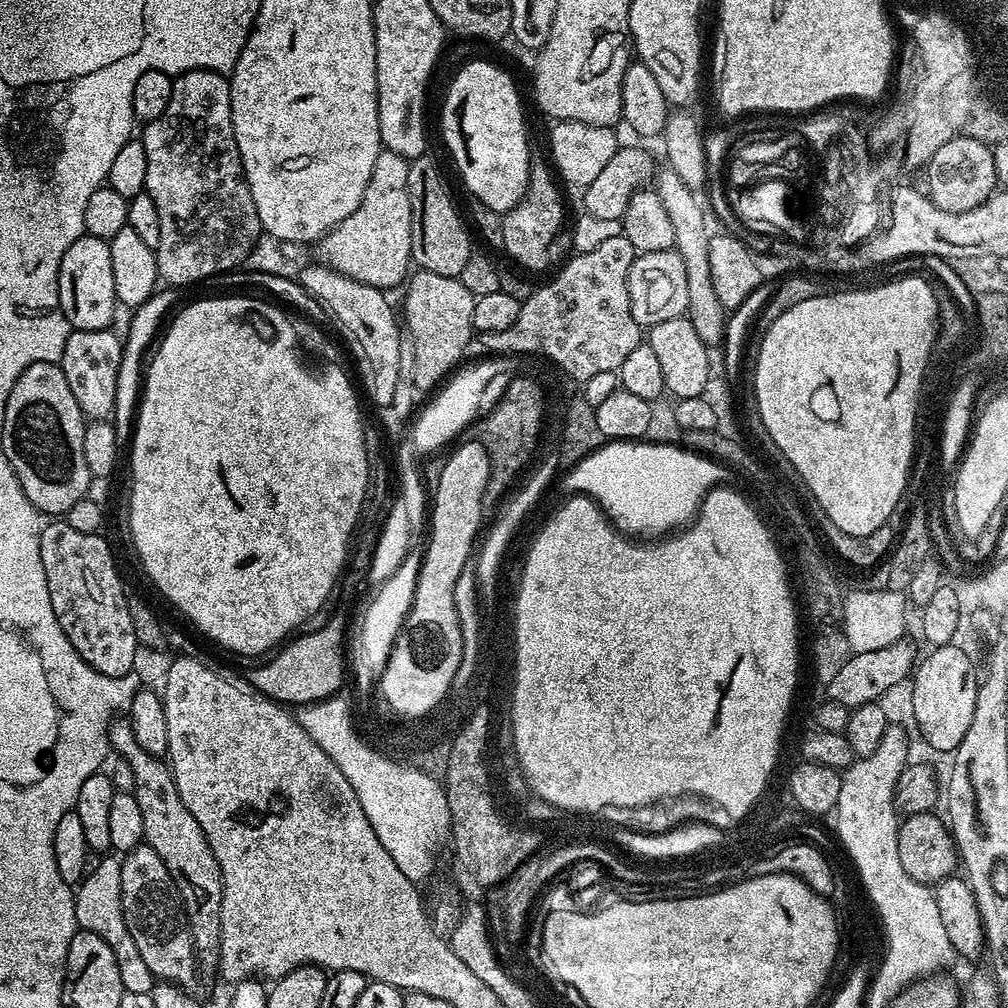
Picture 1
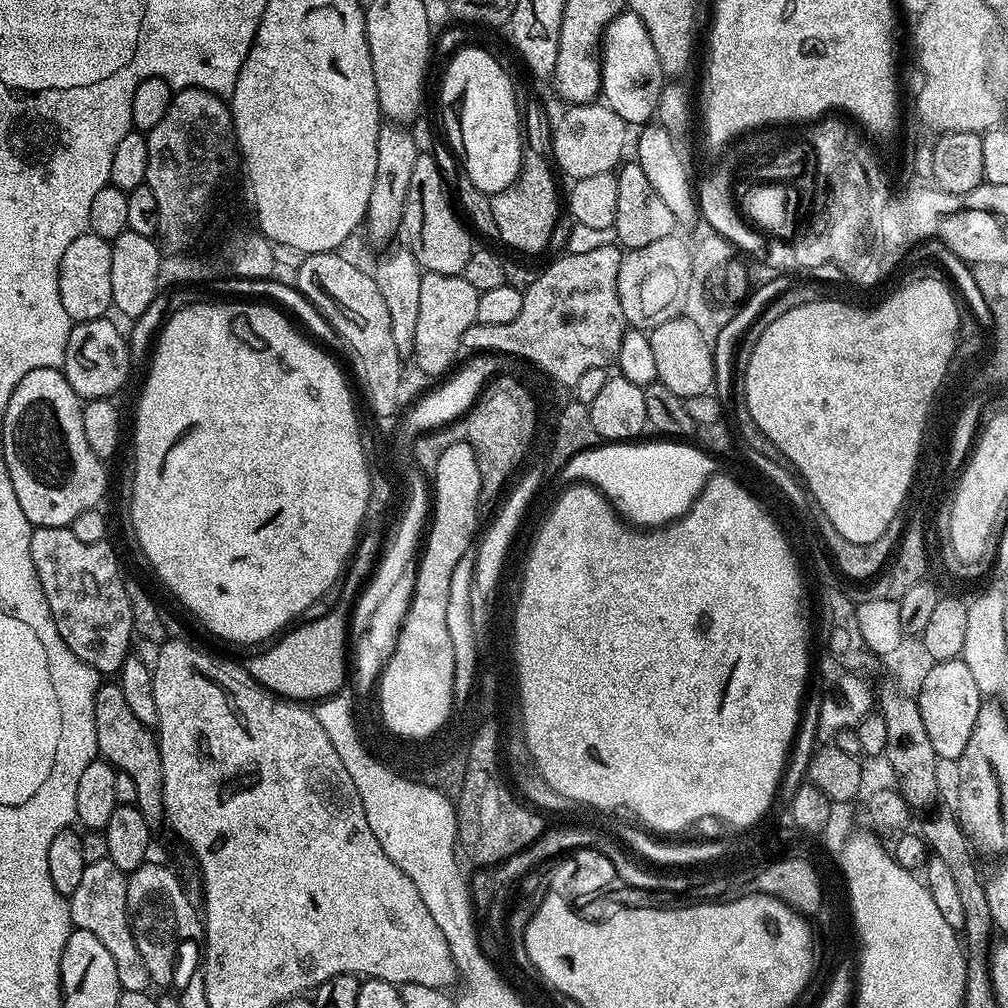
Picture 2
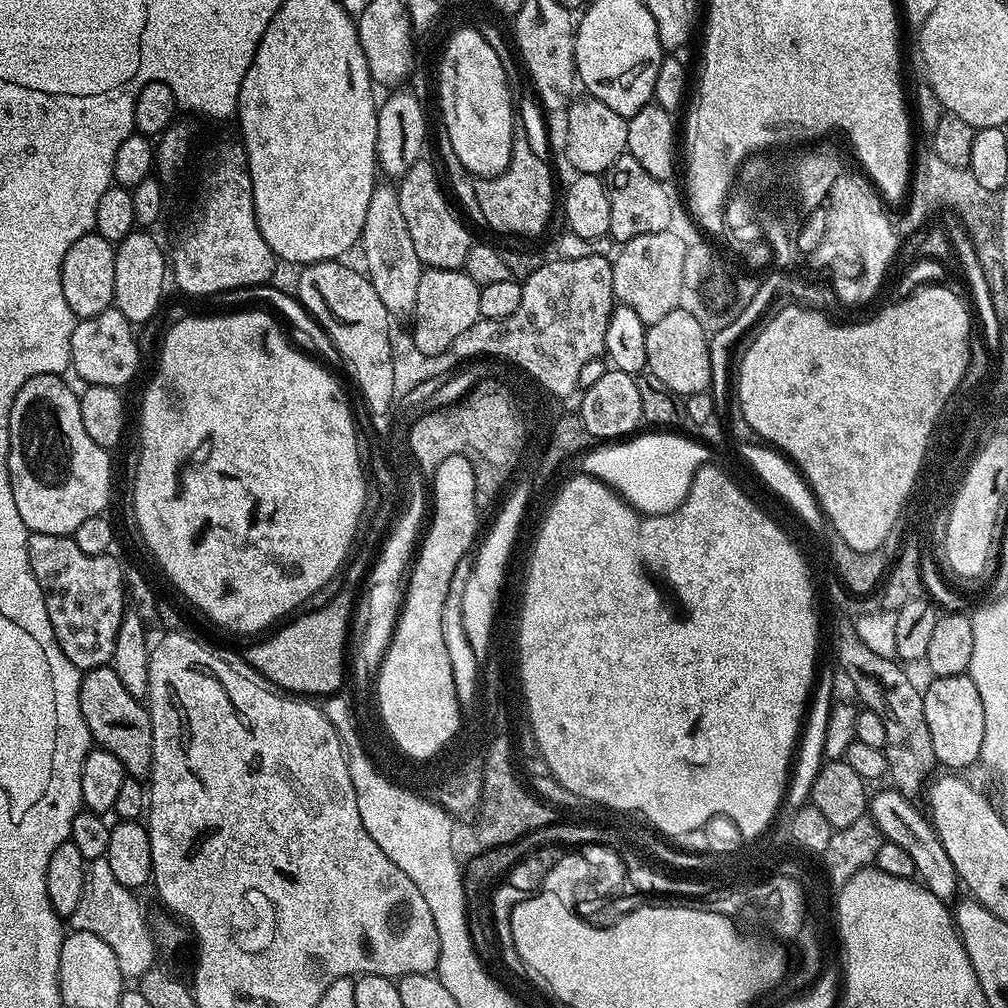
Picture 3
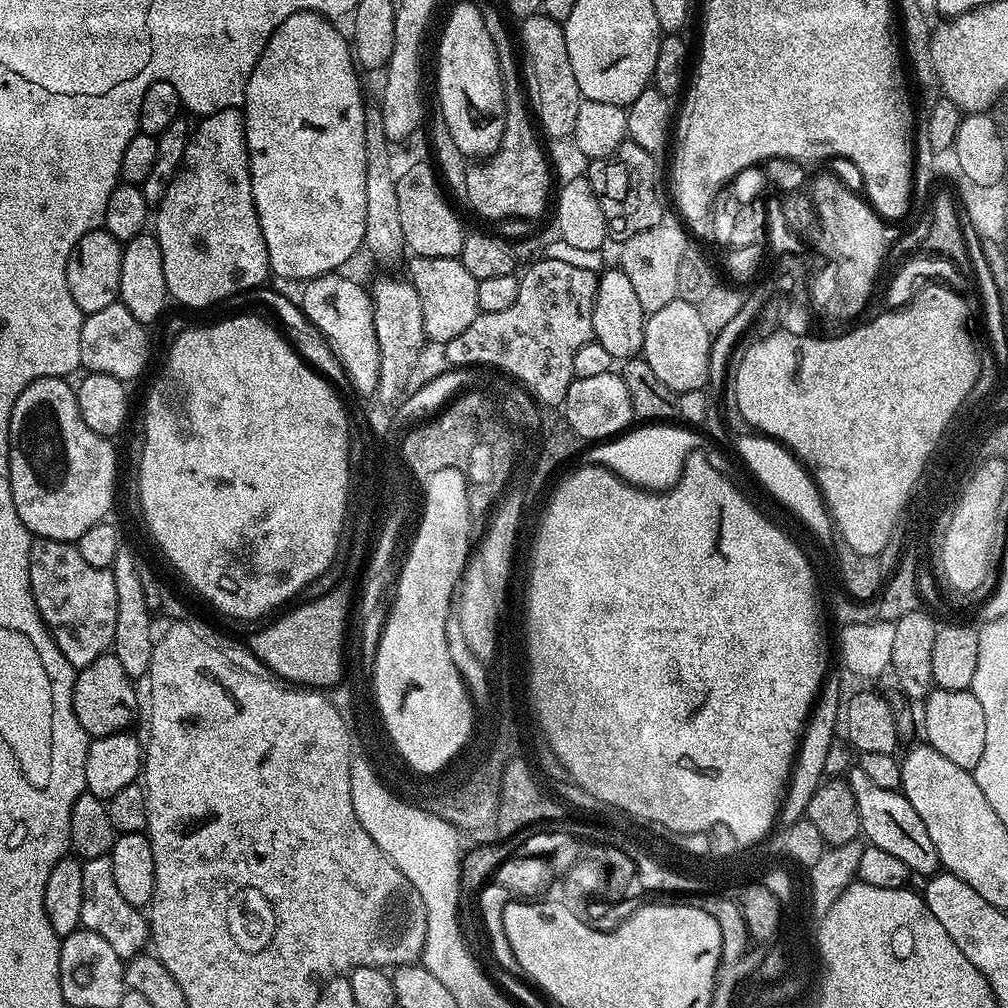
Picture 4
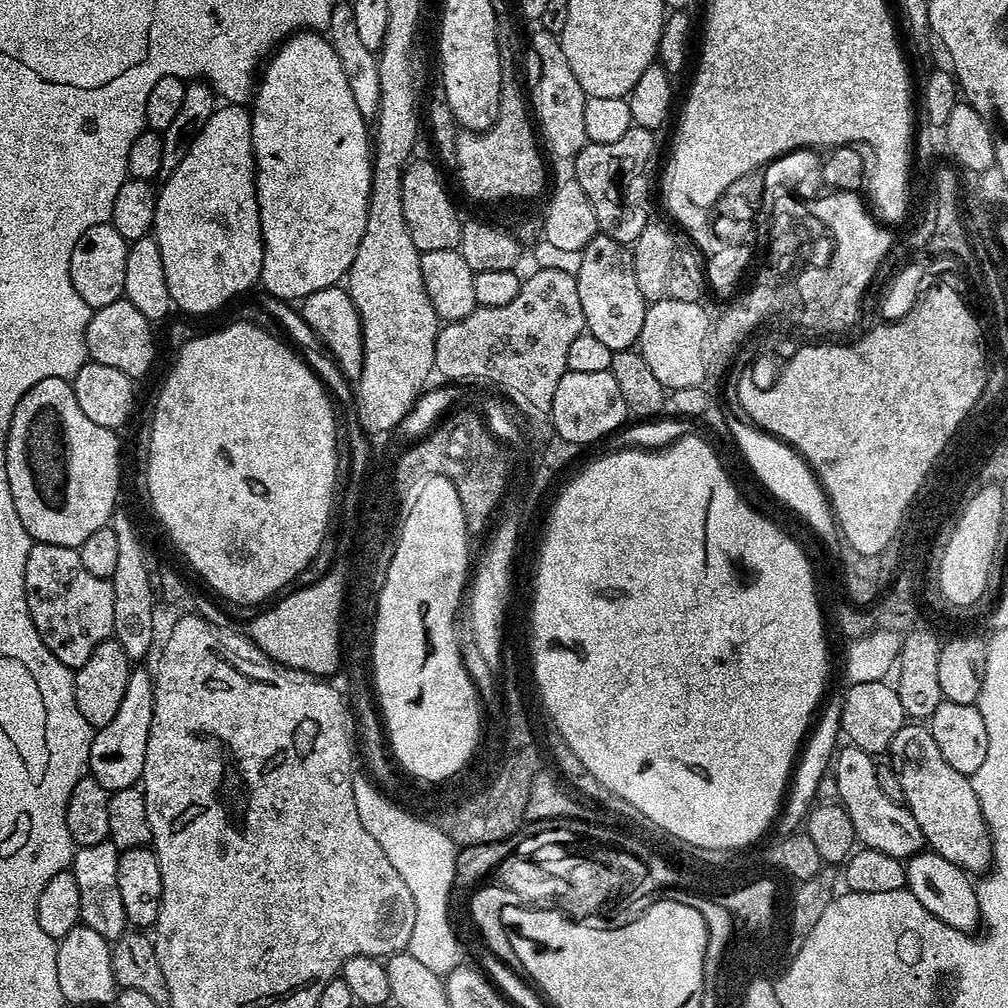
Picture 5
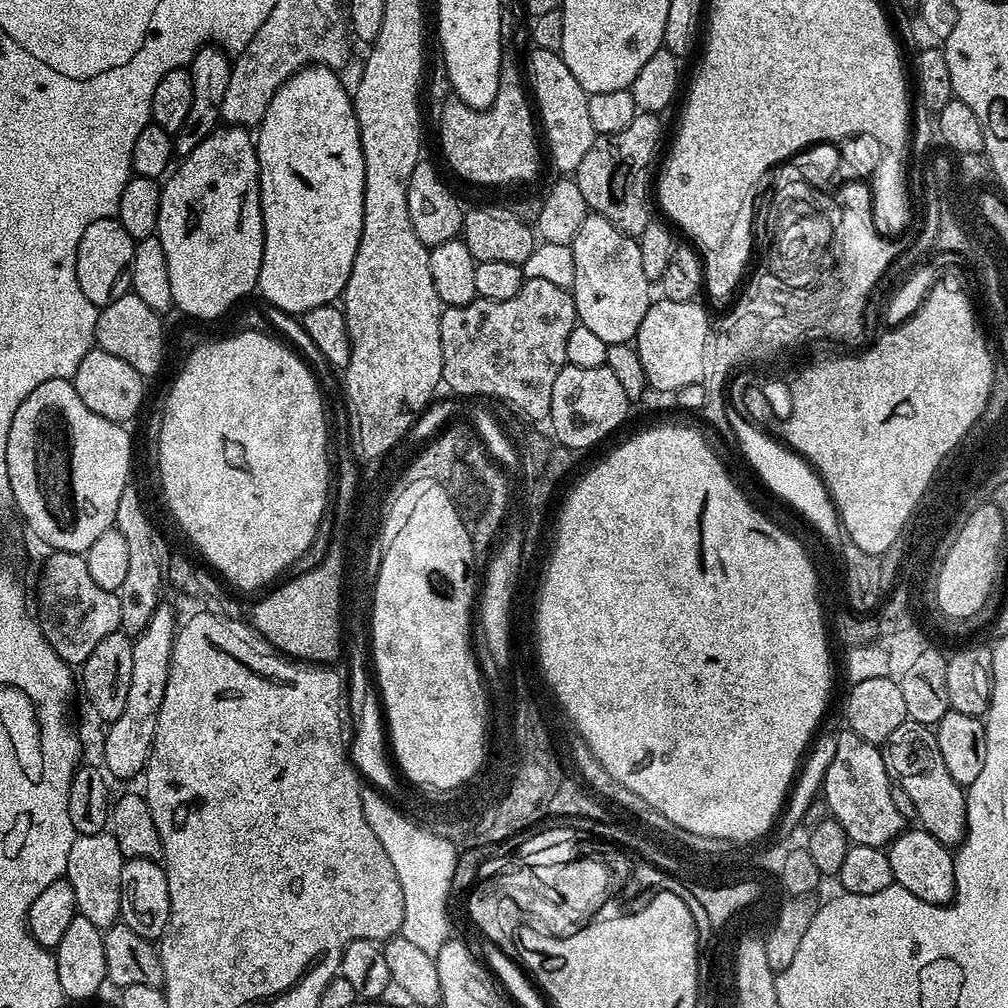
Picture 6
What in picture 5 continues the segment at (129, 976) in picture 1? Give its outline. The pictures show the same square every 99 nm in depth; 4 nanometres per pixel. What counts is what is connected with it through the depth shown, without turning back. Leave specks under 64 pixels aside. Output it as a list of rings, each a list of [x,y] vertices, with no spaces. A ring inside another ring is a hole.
[[[111,840],[98,842],[98,846],[76,848],[70,871],[78,881],[78,898],[82,898],[80,924],[102,934],[102,938],[115,942],[129,931],[126,906],[122,906],[122,893],[118,890],[118,858],[121,849],[115,848]]]

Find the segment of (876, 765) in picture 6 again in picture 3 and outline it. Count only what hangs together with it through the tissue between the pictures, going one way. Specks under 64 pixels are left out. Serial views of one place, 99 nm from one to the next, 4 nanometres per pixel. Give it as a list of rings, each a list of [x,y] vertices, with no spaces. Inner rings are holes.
[[[891,786],[885,788],[885,792],[880,792],[877,796],[875,793],[871,797],[871,820],[878,826],[881,836],[885,840],[894,842],[894,846],[902,846],[902,850],[906,850],[906,854],[910,854],[910,859],[914,861],[916,867],[919,883],[936,895],[939,900],[951,901],[951,896],[955,894],[956,888],[958,889],[954,862],[950,862],[950,854],[946,854],[938,834],[932,829],[931,819],[923,811],[920,813],[912,805],[915,803],[909,797]]]

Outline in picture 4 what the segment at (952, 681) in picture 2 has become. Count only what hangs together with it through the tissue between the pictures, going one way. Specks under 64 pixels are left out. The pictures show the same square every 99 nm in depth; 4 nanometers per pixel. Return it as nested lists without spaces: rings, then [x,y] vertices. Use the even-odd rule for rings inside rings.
[[[933,687],[922,701],[924,707],[923,739],[938,754],[943,754],[954,762],[954,766],[962,766],[975,770],[982,758],[982,750],[986,746],[986,714],[982,714],[982,706],[972,691],[942,690]]]

